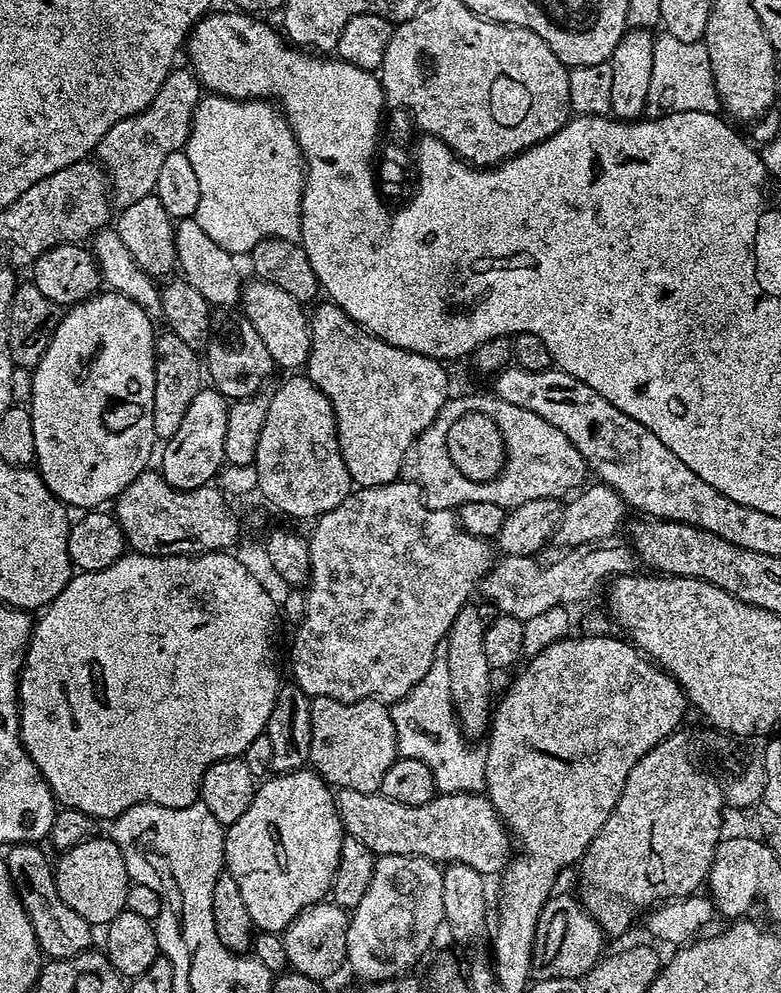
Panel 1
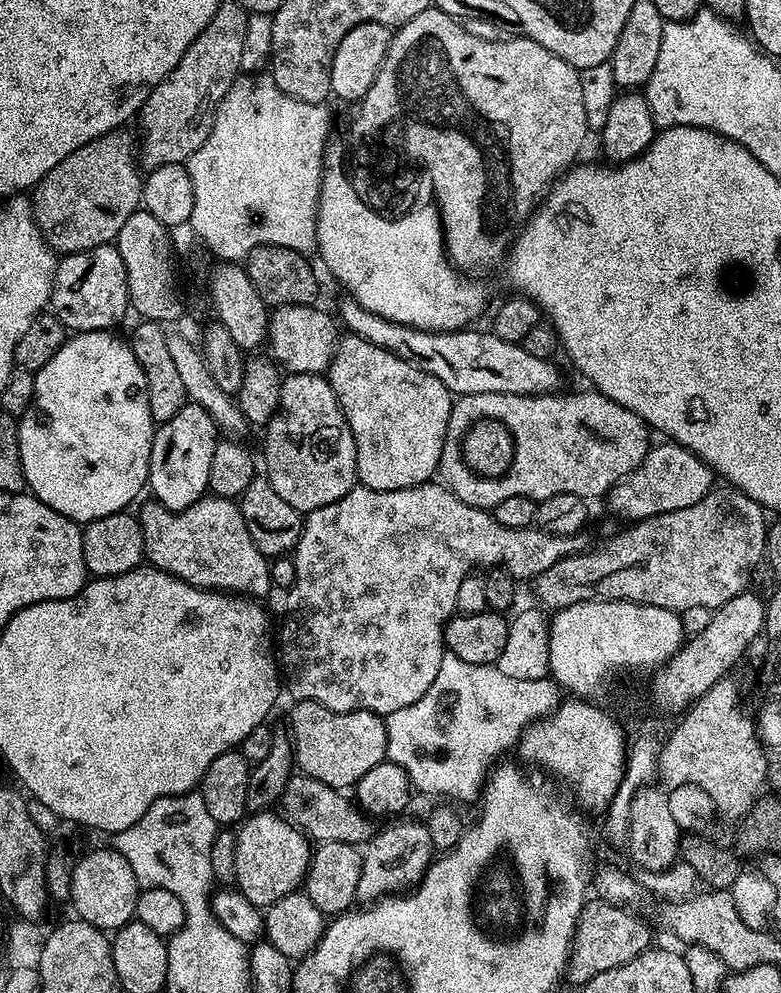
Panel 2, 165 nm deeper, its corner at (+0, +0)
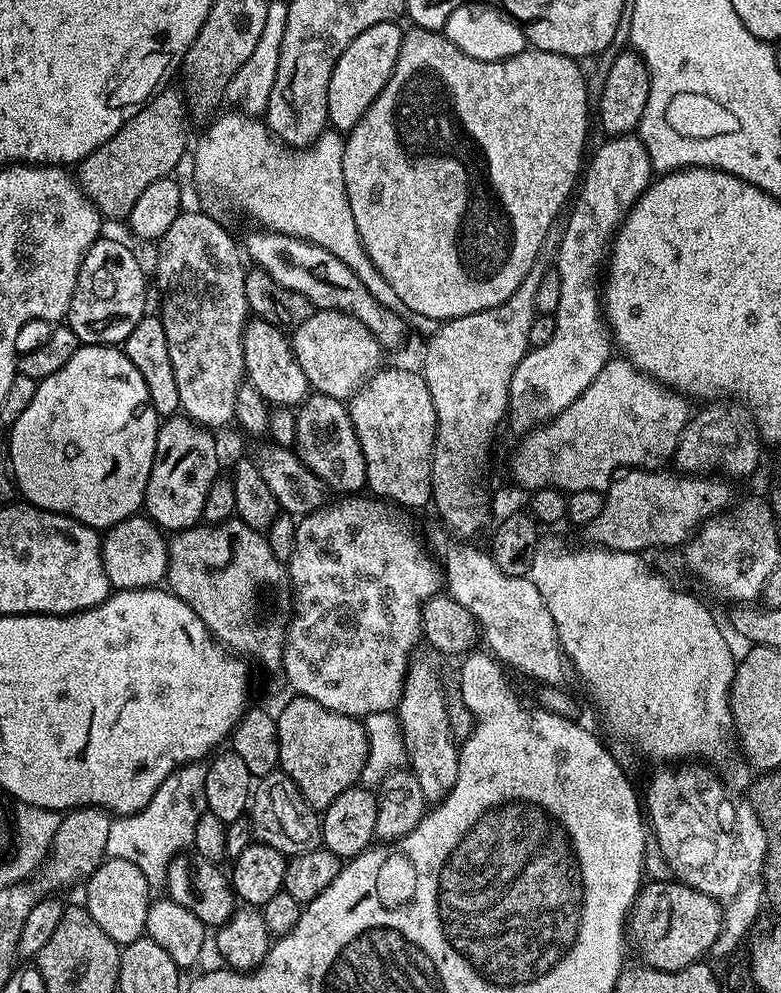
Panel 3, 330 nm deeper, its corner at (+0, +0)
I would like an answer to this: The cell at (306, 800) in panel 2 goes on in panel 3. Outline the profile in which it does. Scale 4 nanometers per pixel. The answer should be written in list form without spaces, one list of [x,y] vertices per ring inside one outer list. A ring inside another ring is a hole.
[[[277,770],[259,777],[252,789],[252,799],[246,813],[252,824],[253,841],[278,850],[286,858],[291,858],[321,847],[321,813],[306,802],[302,790],[283,770]]]

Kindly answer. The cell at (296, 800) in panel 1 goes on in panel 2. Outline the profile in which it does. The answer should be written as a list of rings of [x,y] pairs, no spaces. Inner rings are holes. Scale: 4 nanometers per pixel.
[[[272,810],[249,815],[236,832],[235,887],[255,908],[266,910],[278,902],[278,898],[297,891],[303,885],[311,857],[308,837],[283,815]]]

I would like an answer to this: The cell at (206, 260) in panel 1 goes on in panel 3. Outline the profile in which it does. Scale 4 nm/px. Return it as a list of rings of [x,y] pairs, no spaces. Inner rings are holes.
[[[259,318],[249,319],[242,334],[242,356],[247,383],[252,384],[269,405],[295,409],[309,397],[308,379],[302,374],[302,366],[298,366],[298,358],[294,358],[292,341],[285,329]]]

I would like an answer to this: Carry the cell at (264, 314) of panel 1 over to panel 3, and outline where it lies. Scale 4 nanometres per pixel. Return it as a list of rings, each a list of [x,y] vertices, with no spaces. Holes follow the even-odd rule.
[[[338,310],[313,311],[312,316],[291,333],[290,339],[294,358],[298,358],[302,374],[306,374],[309,389],[343,402],[351,400],[364,381],[382,364],[378,338],[374,338],[374,334],[370,334],[370,330],[366,330],[358,318]]]

